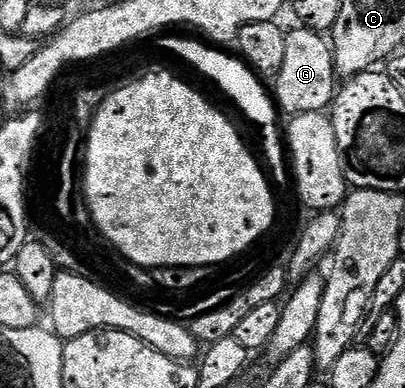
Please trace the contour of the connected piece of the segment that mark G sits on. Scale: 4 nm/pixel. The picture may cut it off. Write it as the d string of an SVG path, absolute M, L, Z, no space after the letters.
M297 26L297 31L289 30L286 34L286 54L282 69L274 80L274 99L285 116L327 112L336 98L338 76L336 60L332 57L331 42L321 32L311 31L309 27Z

